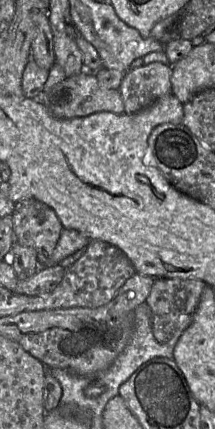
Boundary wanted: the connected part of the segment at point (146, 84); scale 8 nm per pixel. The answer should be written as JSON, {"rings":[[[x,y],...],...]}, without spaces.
{"rings":[[[152,62],[128,70],[118,88],[124,104],[124,113],[137,113],[160,97],[170,94],[171,67]]]}

